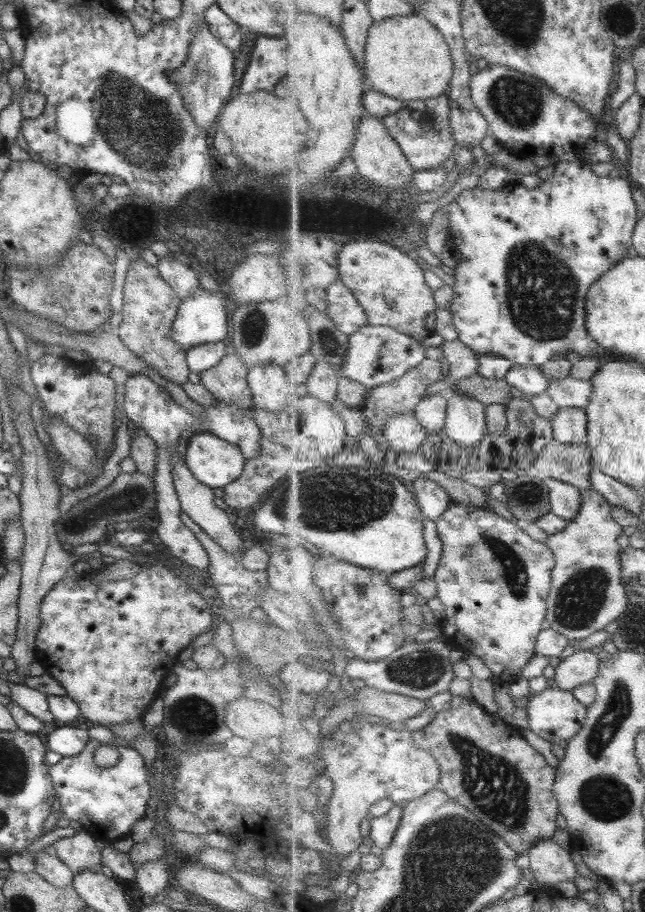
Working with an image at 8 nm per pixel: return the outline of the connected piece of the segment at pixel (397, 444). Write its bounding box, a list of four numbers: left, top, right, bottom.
[381,414,430,454]

